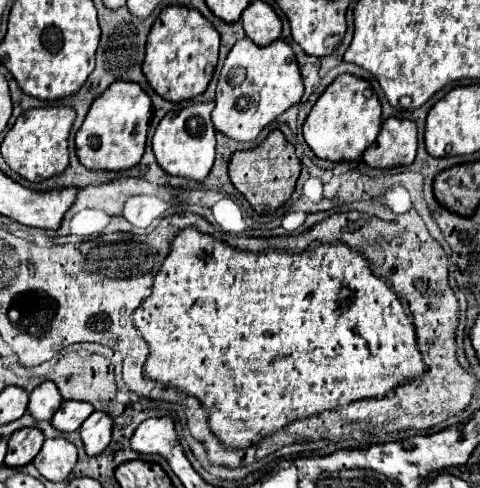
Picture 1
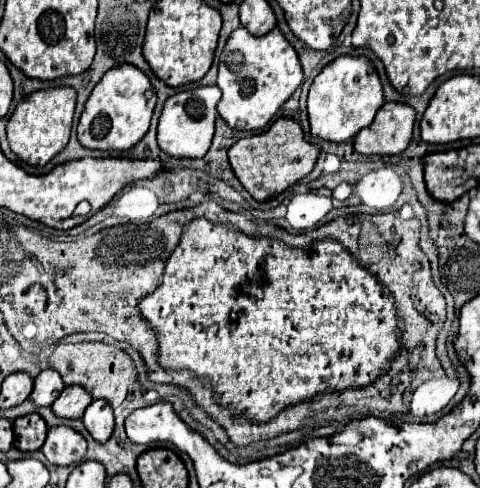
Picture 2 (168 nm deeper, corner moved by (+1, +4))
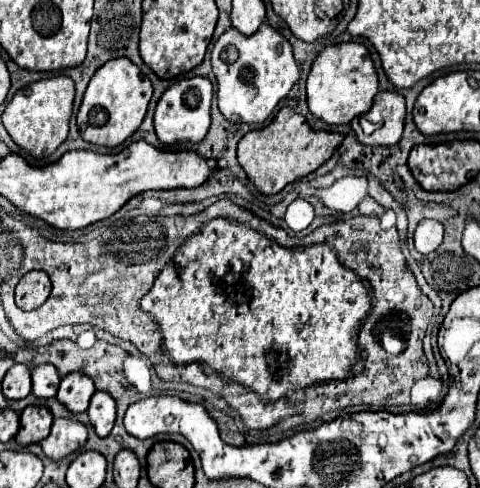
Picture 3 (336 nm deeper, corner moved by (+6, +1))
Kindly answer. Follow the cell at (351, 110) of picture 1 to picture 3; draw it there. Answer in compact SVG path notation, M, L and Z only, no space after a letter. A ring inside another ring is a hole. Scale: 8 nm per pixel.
M348 41L328 45L316 55L306 81L308 107L314 117L322 119L328 125L346 125L354 117L370 111L376 93L378 93L378 75L364 43Z

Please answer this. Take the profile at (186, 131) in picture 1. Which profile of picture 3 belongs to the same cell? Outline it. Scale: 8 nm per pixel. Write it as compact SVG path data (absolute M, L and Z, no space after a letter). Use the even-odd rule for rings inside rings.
M186 77L172 83L160 97L154 111L154 129L162 143L174 145L178 141L202 141L210 127L210 103L214 87L206 77Z

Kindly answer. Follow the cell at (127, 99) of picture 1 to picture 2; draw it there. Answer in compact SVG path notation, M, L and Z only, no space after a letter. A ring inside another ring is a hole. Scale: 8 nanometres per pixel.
M123 64L109 70L93 88L79 120L79 144L89 150L131 150L149 130L157 96L149 78L135 66Z

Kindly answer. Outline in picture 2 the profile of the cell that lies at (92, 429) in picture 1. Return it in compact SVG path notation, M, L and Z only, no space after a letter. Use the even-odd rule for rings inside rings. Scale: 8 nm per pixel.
M93 400L83 414L83 424L97 442L107 442L115 424L111 406L105 400Z

